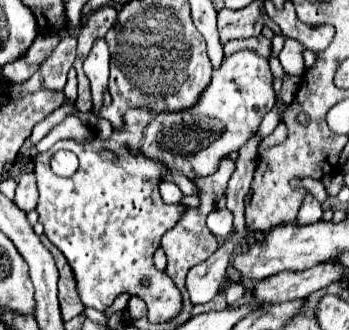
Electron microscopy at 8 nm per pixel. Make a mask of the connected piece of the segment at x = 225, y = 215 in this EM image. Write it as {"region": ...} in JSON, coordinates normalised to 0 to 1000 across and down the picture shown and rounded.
{"region":[[[616,630],[590,667],[593,685],[622,721],[650,721],[668,697],[668,642],[656,630]]]}

